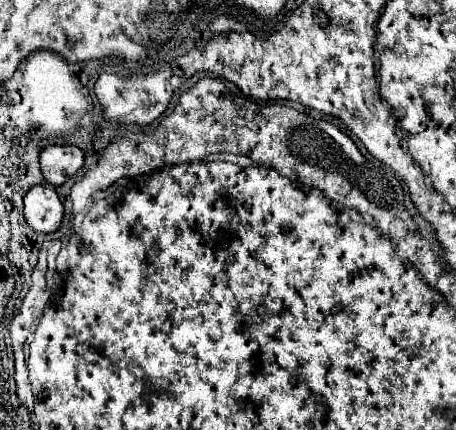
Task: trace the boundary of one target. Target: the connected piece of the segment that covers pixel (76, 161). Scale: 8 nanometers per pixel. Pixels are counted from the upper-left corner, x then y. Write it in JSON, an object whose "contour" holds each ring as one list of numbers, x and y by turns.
{"contour":[[49,145,41,151,39,163,45,181,57,187,83,167,83,153,73,145]]}

